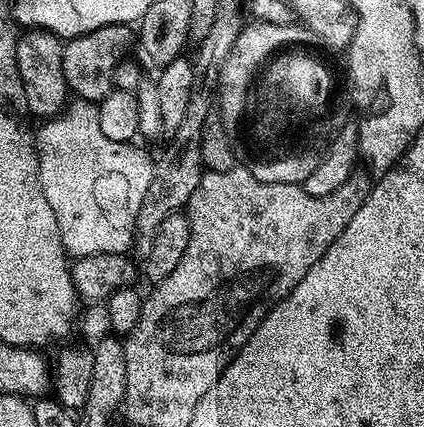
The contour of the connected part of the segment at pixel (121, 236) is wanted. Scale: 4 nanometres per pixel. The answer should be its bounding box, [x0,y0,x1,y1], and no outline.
[36,98,155,257]

